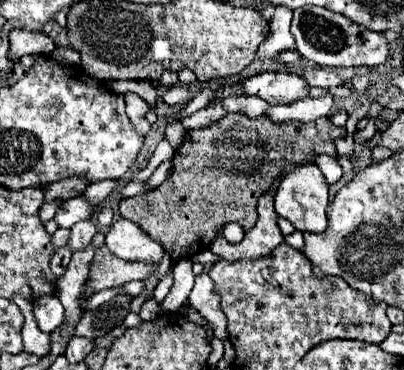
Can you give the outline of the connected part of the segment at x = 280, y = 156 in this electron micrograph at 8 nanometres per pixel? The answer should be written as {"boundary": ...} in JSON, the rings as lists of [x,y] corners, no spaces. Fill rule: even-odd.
{"boundary":[[[242,112],[226,114],[222,120],[200,128],[200,130],[188,130],[184,136],[184,142],[178,146],[172,158],[172,170],[162,186],[156,190],[144,192],[134,198],[124,198],[120,202],[120,214],[126,220],[136,222],[152,240],[160,242],[164,252],[170,256],[172,262],[182,258],[192,258],[198,252],[204,252],[210,248],[214,238],[218,238],[218,232],[228,222],[238,222],[244,226],[244,230],[250,230],[256,224],[256,202],[258,198],[288,172],[290,166],[306,162],[312,154],[330,154],[336,156],[334,138],[344,136],[346,130],[334,126],[330,118],[318,118],[314,122],[280,122],[274,124],[268,120],[268,116],[248,118]]]}

